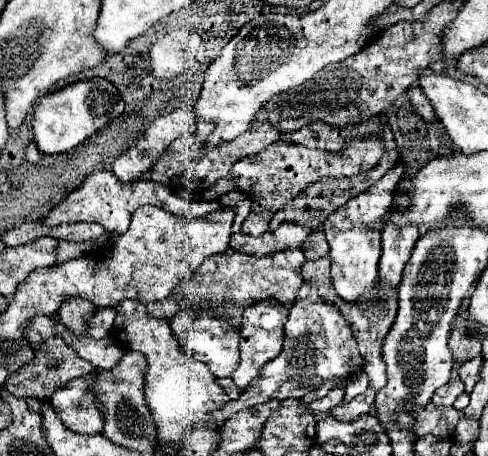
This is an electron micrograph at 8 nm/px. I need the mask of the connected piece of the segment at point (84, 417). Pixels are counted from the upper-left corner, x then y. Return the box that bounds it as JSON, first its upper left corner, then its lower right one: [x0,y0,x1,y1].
[51,374,103,434]

